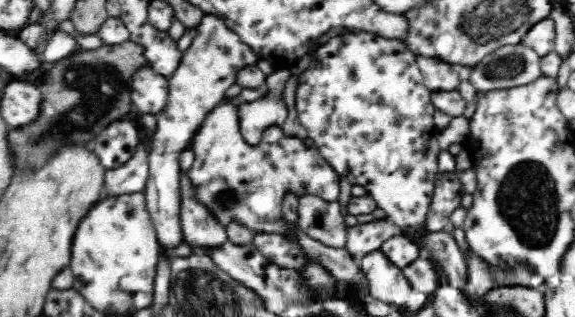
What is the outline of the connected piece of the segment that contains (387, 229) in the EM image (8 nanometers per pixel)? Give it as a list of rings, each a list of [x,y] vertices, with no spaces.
[[[370,218],[362,219],[356,226],[347,228],[346,247],[349,253],[363,259],[367,254],[381,249],[381,246],[399,234],[400,229],[390,220]]]

